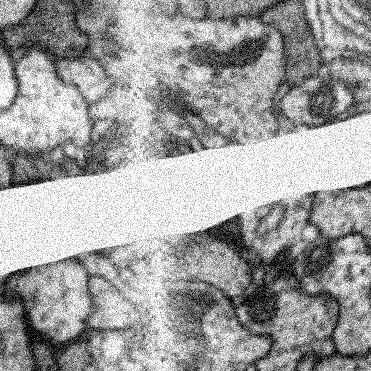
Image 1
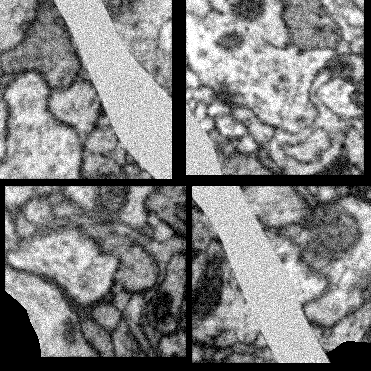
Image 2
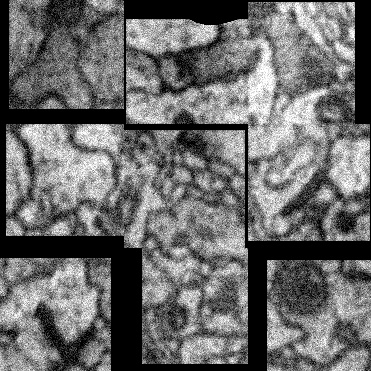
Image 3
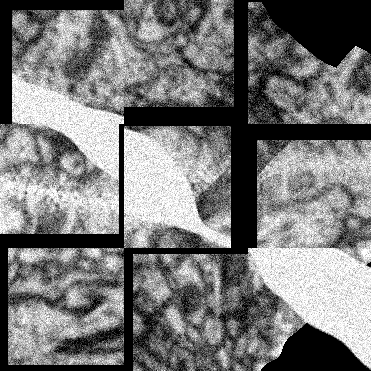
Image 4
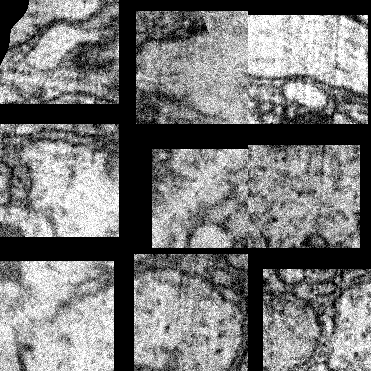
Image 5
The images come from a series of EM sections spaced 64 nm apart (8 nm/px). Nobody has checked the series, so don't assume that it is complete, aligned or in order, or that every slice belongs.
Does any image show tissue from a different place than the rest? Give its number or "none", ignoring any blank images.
5

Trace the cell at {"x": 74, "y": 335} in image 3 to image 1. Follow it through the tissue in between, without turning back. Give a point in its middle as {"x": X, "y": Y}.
{"x": 56, "y": 289}

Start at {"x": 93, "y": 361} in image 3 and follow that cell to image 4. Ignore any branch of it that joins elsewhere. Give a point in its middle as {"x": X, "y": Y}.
{"x": 159, "y": 342}

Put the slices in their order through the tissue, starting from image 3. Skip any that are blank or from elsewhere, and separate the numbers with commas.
3, 2, 1, 4

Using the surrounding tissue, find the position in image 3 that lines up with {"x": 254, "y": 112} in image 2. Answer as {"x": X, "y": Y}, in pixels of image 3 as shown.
{"x": 230, "y": 165}

